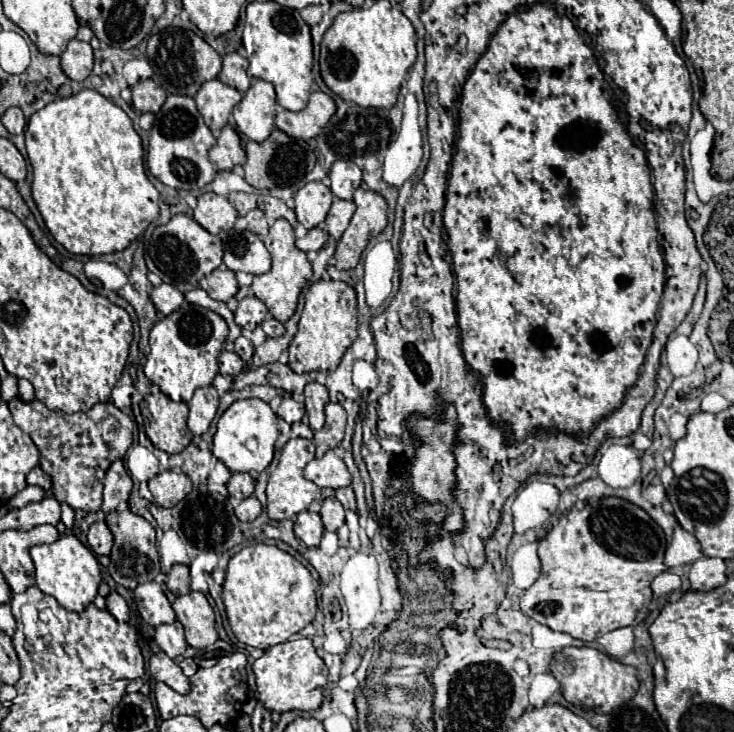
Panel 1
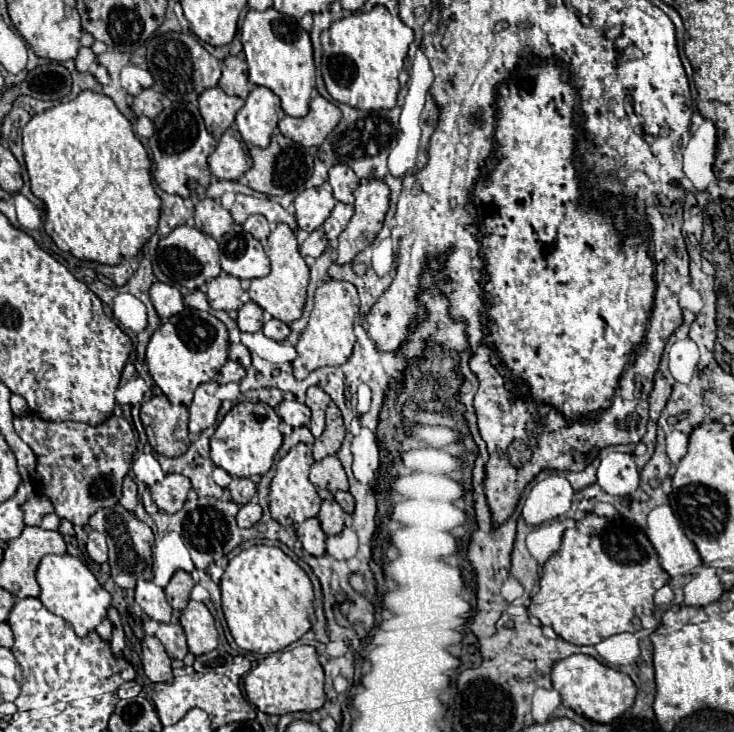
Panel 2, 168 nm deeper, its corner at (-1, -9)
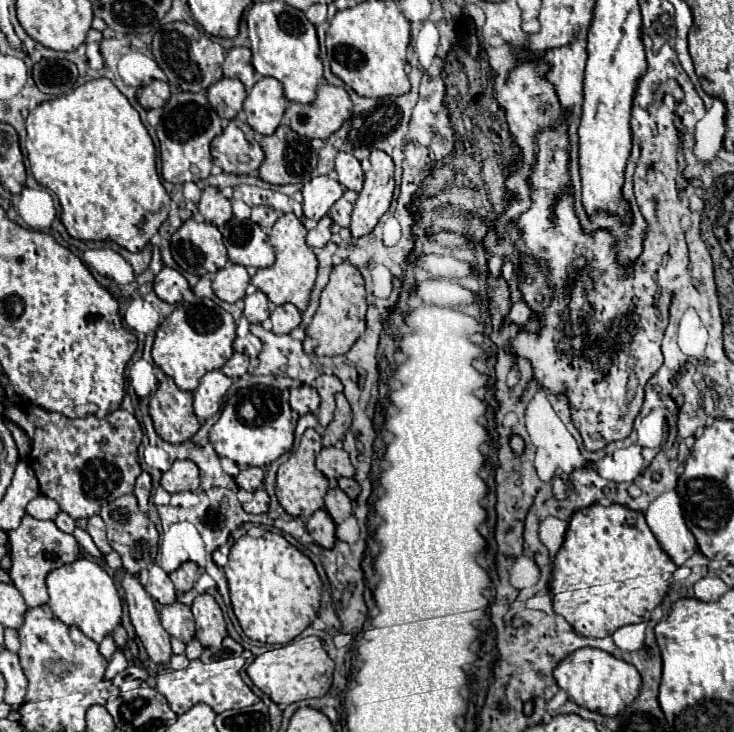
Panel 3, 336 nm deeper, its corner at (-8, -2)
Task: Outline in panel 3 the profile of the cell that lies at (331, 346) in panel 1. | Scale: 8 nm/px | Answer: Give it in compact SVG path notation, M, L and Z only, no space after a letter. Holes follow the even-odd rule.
M342 261L336 265L330 273L330 281L324 287L320 295L320 307L314 313L310 325L306 327L304 339L304 351L316 353L316 355L344 355L350 351L350 347L356 343L356 339L364 333L364 315L366 315L366 291L364 291L364 279L358 271L358 267L350 265L348 261Z

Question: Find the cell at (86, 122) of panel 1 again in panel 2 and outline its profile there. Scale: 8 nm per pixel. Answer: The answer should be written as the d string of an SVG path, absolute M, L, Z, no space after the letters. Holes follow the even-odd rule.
M85 90L75 100L61 102L33 116L23 128L23 152L31 190L45 204L45 232L59 250L99 264L123 264L157 232L161 198L151 184L147 150L109 96Z

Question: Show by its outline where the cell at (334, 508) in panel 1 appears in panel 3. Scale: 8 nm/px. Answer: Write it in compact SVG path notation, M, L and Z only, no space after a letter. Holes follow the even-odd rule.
M330 489L324 497L324 507L334 519L334 523L342 523L352 513L352 501L342 489Z

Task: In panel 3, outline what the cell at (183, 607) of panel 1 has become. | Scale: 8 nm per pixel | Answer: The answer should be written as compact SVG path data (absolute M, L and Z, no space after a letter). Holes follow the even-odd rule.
M202 593L192 603L192 613L196 619L196 639L204 647L218 647L226 637L226 623L220 605L208 593Z

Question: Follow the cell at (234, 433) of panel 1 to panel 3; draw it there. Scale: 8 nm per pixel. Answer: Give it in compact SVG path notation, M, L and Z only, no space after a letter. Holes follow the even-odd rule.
M256 385L240 389L226 401L220 419L212 425L210 441L220 457L236 461L238 467L268 465L292 449L294 425L290 417L290 405L276 387Z

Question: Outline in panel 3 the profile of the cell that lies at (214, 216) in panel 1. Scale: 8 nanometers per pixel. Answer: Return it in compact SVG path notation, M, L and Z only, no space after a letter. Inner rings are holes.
M210 185L204 187L204 191L202 191L198 211L206 223L212 223L216 227L224 225L232 217L230 201L220 193L218 187L210 187Z

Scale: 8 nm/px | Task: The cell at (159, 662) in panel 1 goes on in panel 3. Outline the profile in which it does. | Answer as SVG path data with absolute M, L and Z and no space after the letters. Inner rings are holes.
M124 573L122 587L126 591L126 603L128 603L128 615L134 625L134 631L142 639L150 659L154 663L166 663L172 655L170 649L170 635L164 631L154 599L146 593L146 589L140 585L136 575Z

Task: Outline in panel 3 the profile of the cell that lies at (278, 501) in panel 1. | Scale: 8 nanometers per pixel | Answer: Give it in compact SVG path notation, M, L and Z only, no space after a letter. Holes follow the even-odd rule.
M306 429L298 449L290 455L290 459L286 463L280 465L278 469L278 487L276 487L276 497L278 503L284 507L286 513L290 513L292 517L300 517L300 519L308 519L314 511L324 507L324 495L328 491L328 479L316 469L314 459L316 455L322 451L322 439L314 429Z

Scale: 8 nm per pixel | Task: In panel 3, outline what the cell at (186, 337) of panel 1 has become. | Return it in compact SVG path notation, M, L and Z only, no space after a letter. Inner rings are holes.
M210 299L184 301L176 305L174 313L156 329L152 347L154 363L174 379L182 391L194 391L200 379L214 369L222 369L232 355L232 341L236 339L236 325L228 311Z

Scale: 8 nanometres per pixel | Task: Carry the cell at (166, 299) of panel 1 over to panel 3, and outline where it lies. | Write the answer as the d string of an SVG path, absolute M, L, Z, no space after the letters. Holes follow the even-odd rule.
M164 267L164 269L156 275L156 279L154 279L154 291L156 291L156 295L158 295L162 301L172 303L172 305L182 301L182 293L184 293L186 289L190 289L186 277L184 277L180 271L172 269L172 267Z

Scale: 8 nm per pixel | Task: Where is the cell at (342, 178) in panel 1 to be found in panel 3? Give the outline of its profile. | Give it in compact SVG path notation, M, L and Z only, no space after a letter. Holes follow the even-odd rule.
M340 151L336 155L336 173L338 173L338 181L352 191L362 189L362 179L364 179L364 171L360 167L360 161L356 157L352 157L350 153Z

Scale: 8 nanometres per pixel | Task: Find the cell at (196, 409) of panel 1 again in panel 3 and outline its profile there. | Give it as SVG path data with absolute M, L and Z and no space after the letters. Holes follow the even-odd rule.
M210 371L202 377L198 389L194 391L194 413L200 423L220 411L222 399L230 389L232 379L224 377L222 371Z

